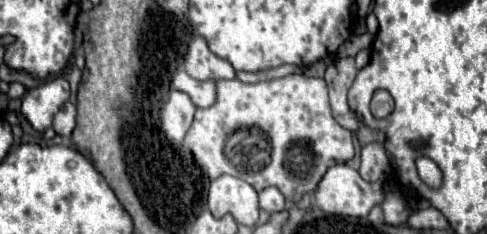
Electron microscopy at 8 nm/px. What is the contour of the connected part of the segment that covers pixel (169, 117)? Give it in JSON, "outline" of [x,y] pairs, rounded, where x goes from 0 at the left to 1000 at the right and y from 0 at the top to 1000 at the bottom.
{"outline":[[[349,389],[349,415],[333,457],[333,500],[329,500],[333,551],[341,560],[349,603],[374,611],[386,543],[394,534],[398,483],[402,449],[394,440],[394,423],[386,423],[386,406],[378,406],[378,389]]]}

